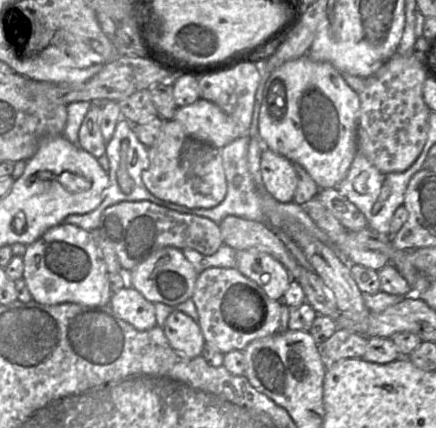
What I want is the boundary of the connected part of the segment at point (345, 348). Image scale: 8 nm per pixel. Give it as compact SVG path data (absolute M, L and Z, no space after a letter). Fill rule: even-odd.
M338 329L328 340L318 345L322 362L328 370L337 362L364 356L367 337L345 329Z

